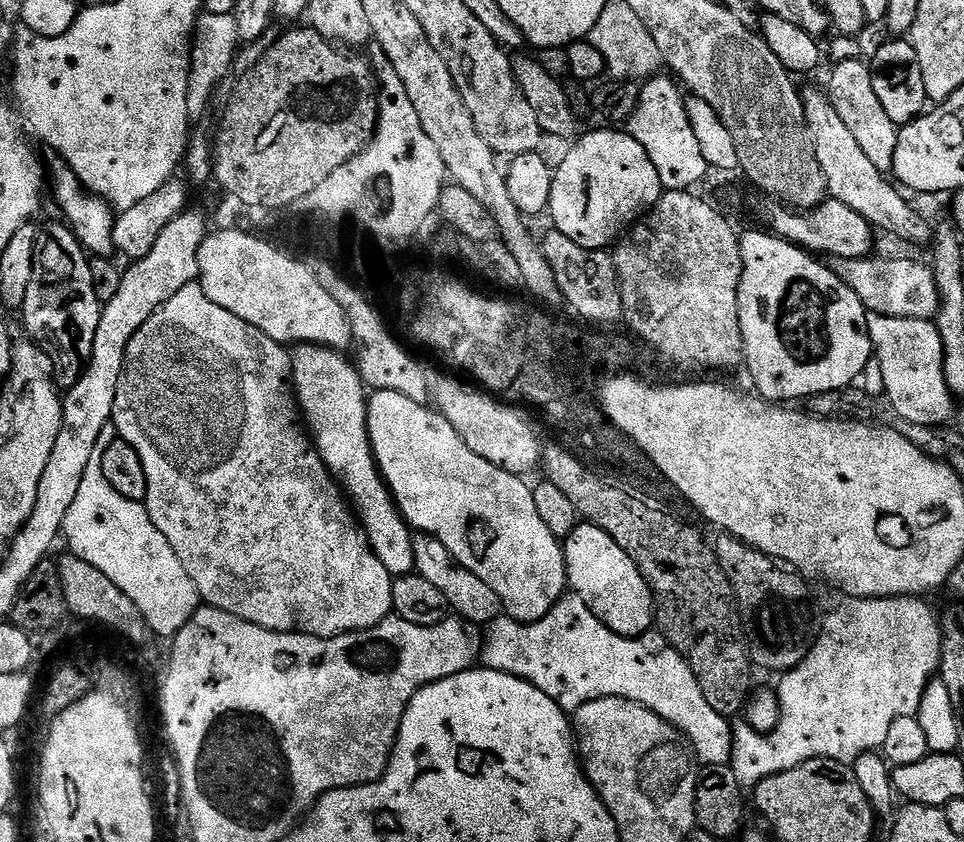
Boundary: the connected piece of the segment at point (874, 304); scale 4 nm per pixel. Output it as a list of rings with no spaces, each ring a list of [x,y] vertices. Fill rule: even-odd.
[[[871,255],[862,258],[827,257],[826,263],[872,314],[909,316],[915,320],[932,320],[940,312],[940,290],[936,274],[927,263],[920,260],[907,260],[896,256],[893,260],[872,260]]]

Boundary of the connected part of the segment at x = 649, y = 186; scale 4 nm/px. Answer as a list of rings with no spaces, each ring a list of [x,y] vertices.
[[[612,126],[604,127],[608,128],[602,129],[601,132],[588,132],[584,137],[581,135],[575,141],[577,144],[561,158],[560,165],[558,163],[555,165],[548,203],[548,212],[556,223],[553,224],[555,231],[566,234],[566,238],[578,242],[578,246],[601,250],[615,245],[621,233],[651,212],[653,206],[665,193],[664,186],[659,180],[658,170],[642,145],[627,131],[617,130]]]

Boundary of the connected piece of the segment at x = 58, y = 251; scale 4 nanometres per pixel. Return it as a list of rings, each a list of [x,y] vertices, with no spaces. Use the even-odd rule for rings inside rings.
[[[67,223],[48,224],[39,229],[36,238],[36,250],[33,254],[33,274],[30,286],[26,289],[26,298],[22,309],[24,328],[29,337],[39,344],[48,357],[54,376],[65,389],[73,388],[80,373],[84,371],[88,359],[92,357],[94,334],[98,334],[98,322],[102,305],[94,294],[94,281],[90,279],[90,256],[80,245],[79,238]]]

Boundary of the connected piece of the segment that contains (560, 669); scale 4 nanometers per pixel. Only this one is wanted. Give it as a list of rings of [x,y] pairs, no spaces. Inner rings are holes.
[[[574,594],[561,596],[556,605],[540,620],[521,622],[513,620],[507,614],[501,614],[497,619],[500,624],[490,624],[487,629],[488,637],[485,635],[482,640],[483,667],[529,680],[535,688],[545,692],[568,714],[575,713],[576,709],[581,708],[586,702],[603,696],[621,696],[633,700],[668,720],[679,732],[684,733],[701,765],[731,765],[732,724],[729,717],[718,714],[718,710],[714,710],[714,706],[706,702],[706,694],[702,694],[702,686],[683,654],[677,648],[673,648],[667,640],[660,644],[663,635],[658,640],[624,636],[624,644],[632,644],[635,640],[636,644],[644,644],[644,648],[608,648],[608,644],[616,644],[618,633],[611,632]]]

